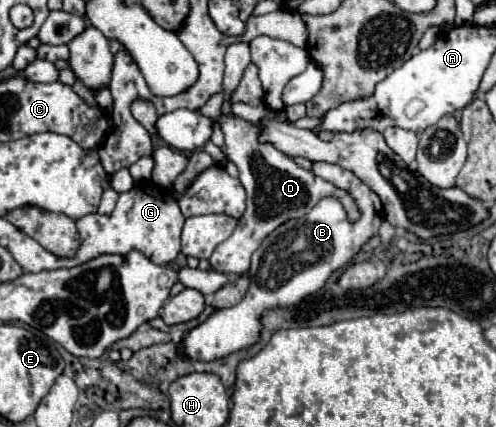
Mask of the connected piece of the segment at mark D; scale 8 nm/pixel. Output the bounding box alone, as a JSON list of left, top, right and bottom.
[209,113,359,275]

